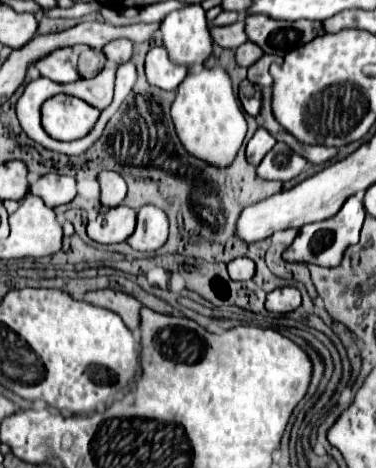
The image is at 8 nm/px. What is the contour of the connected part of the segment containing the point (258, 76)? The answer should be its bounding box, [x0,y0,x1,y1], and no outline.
[247,55,279,87]

